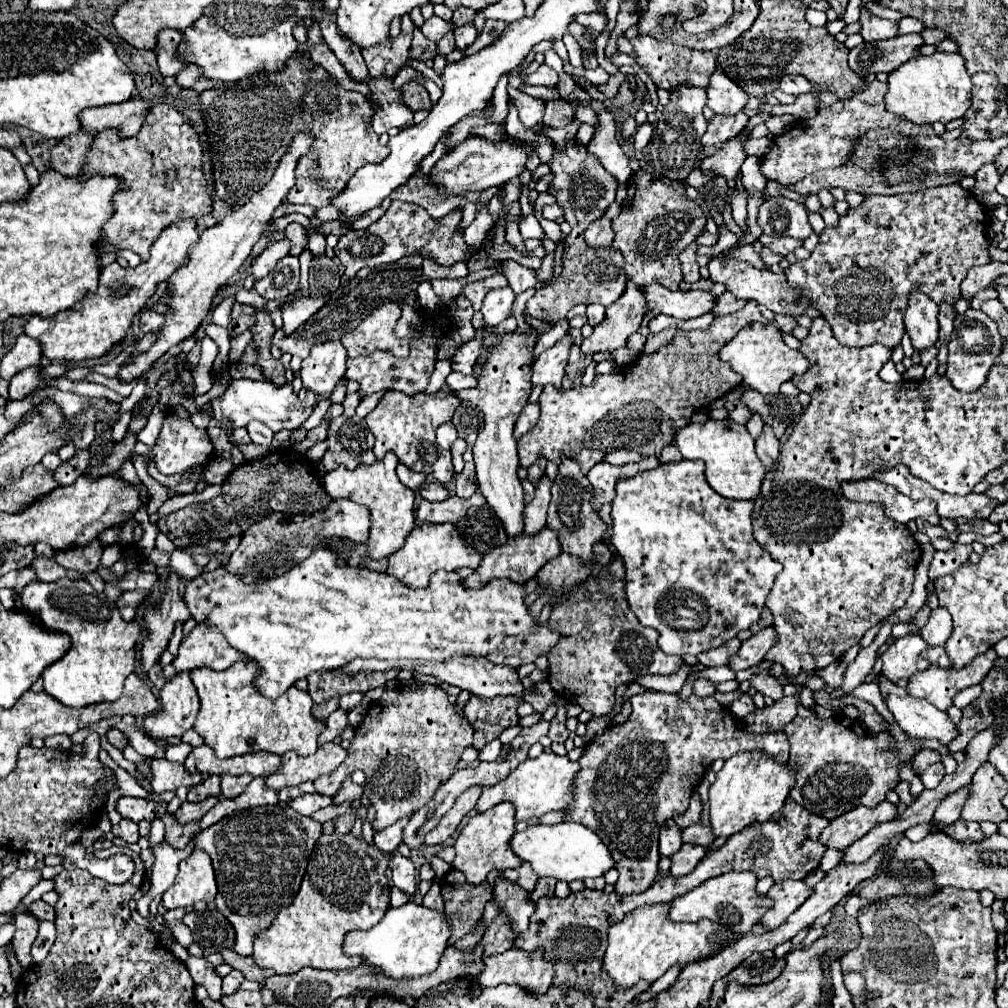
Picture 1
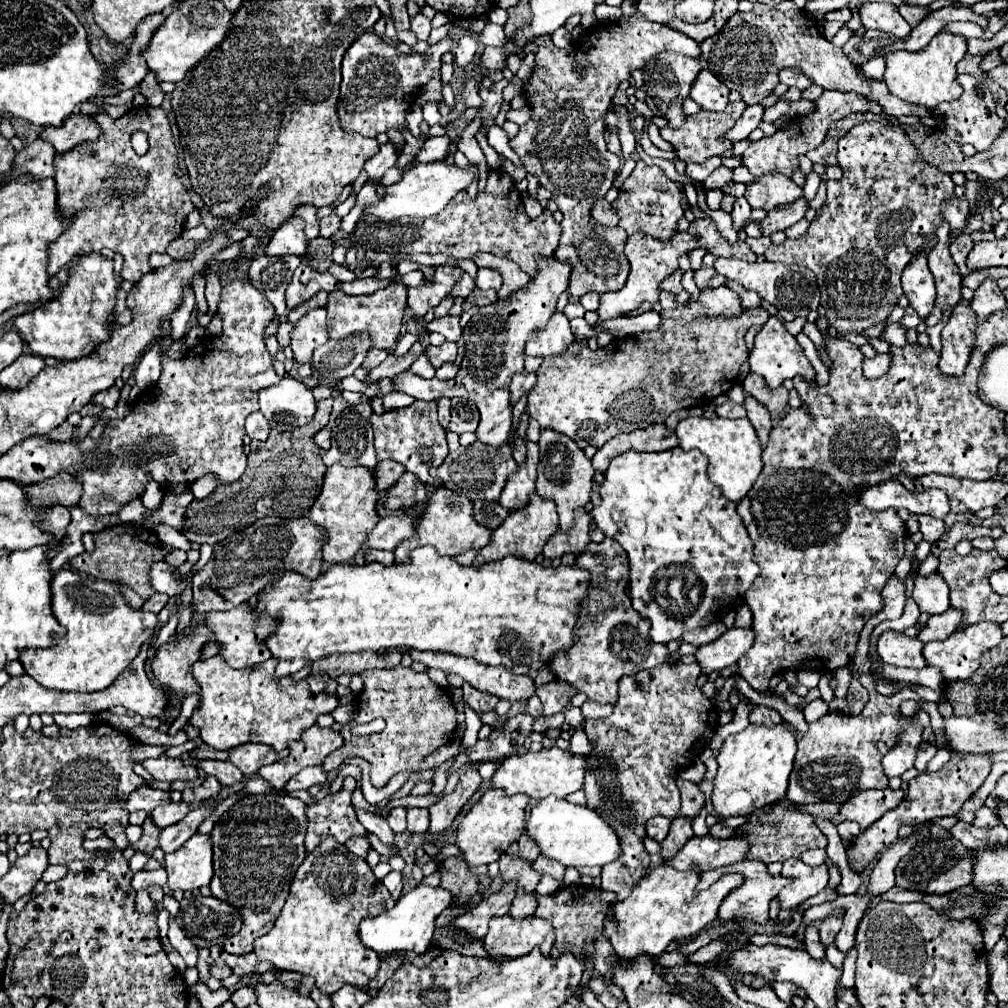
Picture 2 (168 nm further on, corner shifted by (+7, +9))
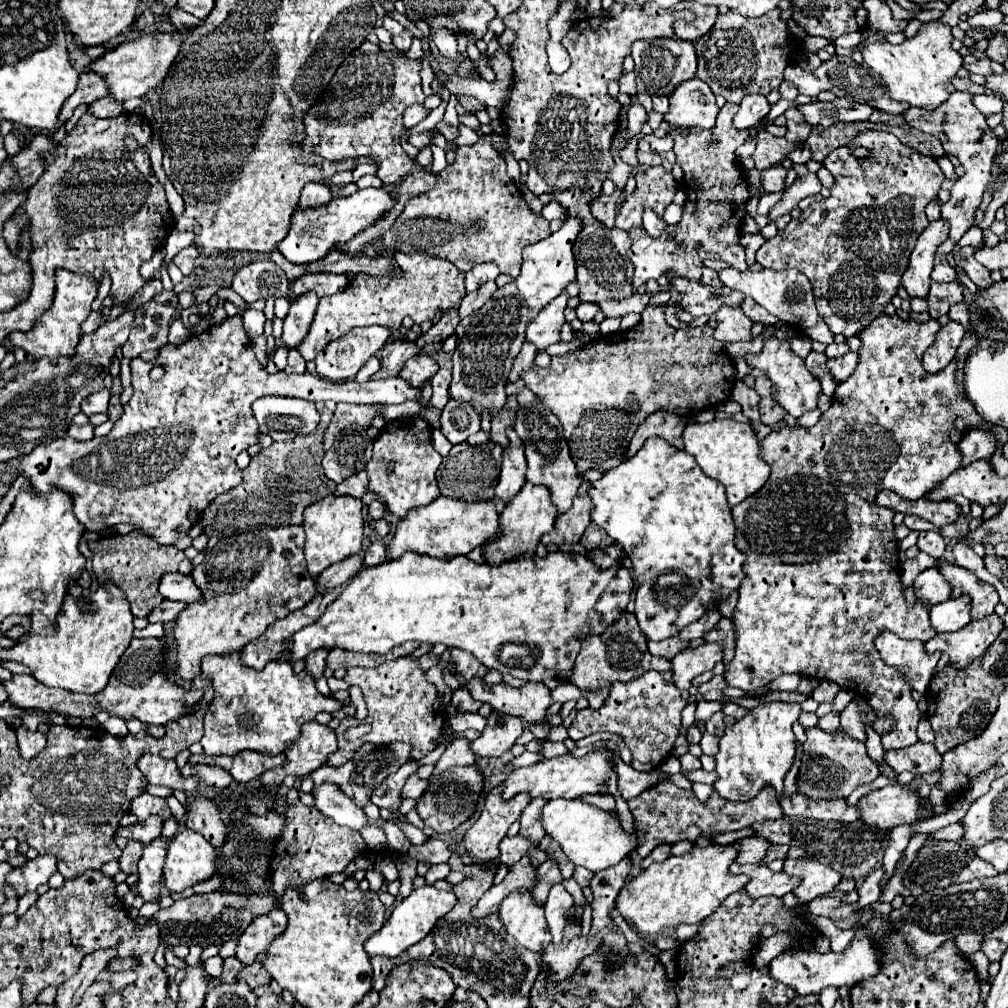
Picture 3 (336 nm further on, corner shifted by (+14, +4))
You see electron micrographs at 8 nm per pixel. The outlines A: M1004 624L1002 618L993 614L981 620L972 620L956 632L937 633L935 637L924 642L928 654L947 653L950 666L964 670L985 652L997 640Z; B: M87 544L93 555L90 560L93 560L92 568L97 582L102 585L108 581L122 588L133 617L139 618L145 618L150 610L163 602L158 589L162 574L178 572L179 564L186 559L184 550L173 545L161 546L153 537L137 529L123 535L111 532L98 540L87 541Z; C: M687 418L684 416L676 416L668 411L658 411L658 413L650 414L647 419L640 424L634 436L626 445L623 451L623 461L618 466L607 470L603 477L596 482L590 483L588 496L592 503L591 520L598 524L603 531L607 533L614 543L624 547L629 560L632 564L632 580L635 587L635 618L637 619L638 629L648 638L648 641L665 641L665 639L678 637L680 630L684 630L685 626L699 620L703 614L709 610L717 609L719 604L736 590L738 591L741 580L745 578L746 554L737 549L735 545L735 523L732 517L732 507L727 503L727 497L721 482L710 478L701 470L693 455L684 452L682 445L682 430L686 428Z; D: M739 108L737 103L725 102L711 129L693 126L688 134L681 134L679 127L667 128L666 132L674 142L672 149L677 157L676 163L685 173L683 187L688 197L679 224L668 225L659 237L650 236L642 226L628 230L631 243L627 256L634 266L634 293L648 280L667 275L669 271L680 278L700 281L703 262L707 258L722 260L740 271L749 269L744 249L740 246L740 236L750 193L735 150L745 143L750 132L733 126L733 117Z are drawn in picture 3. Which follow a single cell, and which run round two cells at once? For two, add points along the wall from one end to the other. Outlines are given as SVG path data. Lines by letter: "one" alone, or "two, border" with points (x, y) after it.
A: one
B: one
C: two, border (683, 449), (670, 445), (661, 437), (651, 436), (633, 455), (623, 459)
D: one

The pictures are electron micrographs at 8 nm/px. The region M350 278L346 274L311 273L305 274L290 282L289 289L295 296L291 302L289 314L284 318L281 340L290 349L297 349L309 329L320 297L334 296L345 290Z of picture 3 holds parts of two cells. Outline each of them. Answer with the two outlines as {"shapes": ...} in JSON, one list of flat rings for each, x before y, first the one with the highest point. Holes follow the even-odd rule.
{"shapes":[[[311,273,290,282,288,290,291,290,295,298,309,291,316,293,317,297,334,296,345,290,349,282,350,278,346,274]],[[313,291,305,292,291,302,289,314,284,318,283,335,281,340,290,349,297,349,305,337,309,334,309,329,320,297]]]}

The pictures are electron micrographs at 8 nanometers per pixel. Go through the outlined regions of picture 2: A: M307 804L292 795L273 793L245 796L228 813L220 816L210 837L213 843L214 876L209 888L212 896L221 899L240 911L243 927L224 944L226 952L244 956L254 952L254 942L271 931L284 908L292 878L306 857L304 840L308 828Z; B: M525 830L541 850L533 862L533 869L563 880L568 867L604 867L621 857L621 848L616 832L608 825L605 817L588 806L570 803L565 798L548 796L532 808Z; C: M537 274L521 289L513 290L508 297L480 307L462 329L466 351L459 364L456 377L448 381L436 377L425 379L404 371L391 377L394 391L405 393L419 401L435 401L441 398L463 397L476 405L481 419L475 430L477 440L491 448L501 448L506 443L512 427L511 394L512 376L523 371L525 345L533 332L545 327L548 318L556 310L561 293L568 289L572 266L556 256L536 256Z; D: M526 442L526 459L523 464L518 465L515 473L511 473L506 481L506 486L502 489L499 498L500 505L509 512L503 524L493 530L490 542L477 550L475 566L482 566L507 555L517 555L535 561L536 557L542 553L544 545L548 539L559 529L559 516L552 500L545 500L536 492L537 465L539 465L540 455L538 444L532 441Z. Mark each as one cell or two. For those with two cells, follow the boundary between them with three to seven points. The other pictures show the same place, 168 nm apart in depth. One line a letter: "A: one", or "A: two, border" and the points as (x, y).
A: one
B: two, border (541, 854), (550, 859), (558, 860), (566, 868)
C: one
D: two, border (535, 492), (528, 498), (525, 505), (509, 512)

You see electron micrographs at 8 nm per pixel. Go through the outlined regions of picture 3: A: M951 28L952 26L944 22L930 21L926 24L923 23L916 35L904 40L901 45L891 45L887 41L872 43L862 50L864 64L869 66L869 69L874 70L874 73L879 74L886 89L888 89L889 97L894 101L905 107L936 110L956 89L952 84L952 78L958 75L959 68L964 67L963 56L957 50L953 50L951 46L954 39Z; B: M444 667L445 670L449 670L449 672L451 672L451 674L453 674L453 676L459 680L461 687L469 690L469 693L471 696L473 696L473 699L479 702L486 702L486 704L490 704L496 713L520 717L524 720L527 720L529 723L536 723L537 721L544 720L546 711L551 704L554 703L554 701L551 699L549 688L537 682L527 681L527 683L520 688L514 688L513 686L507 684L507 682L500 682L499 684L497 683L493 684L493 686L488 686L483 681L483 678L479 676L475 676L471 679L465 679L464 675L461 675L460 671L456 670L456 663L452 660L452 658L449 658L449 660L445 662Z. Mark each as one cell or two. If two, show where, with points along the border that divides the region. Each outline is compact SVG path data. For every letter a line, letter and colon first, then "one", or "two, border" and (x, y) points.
A: one
B: one

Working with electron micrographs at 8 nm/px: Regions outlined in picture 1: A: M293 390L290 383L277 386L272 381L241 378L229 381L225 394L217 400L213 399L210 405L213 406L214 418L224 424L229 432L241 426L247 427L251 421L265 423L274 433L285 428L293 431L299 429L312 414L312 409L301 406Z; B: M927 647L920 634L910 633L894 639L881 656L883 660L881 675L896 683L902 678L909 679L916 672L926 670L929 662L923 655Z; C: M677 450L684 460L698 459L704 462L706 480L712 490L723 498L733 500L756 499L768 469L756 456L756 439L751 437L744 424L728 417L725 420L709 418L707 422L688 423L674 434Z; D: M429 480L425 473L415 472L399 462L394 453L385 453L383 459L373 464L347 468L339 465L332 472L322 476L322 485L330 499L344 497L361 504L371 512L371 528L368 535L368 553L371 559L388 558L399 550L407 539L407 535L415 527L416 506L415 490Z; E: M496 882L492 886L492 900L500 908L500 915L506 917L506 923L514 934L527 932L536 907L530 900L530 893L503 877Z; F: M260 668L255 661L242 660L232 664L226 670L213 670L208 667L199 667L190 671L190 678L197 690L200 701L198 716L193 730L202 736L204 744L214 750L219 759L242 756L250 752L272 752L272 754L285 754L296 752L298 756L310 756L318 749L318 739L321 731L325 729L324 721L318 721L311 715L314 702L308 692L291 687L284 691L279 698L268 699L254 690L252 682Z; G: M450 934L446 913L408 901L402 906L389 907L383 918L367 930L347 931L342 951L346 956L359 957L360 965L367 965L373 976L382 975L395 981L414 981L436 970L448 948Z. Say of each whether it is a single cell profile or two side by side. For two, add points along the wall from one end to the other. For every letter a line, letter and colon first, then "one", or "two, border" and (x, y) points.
A: one
B: one
C: one
D: two, border (400, 463), (395, 469), (396, 476), (402, 483), (414, 491)
E: one
F: one
G: one

